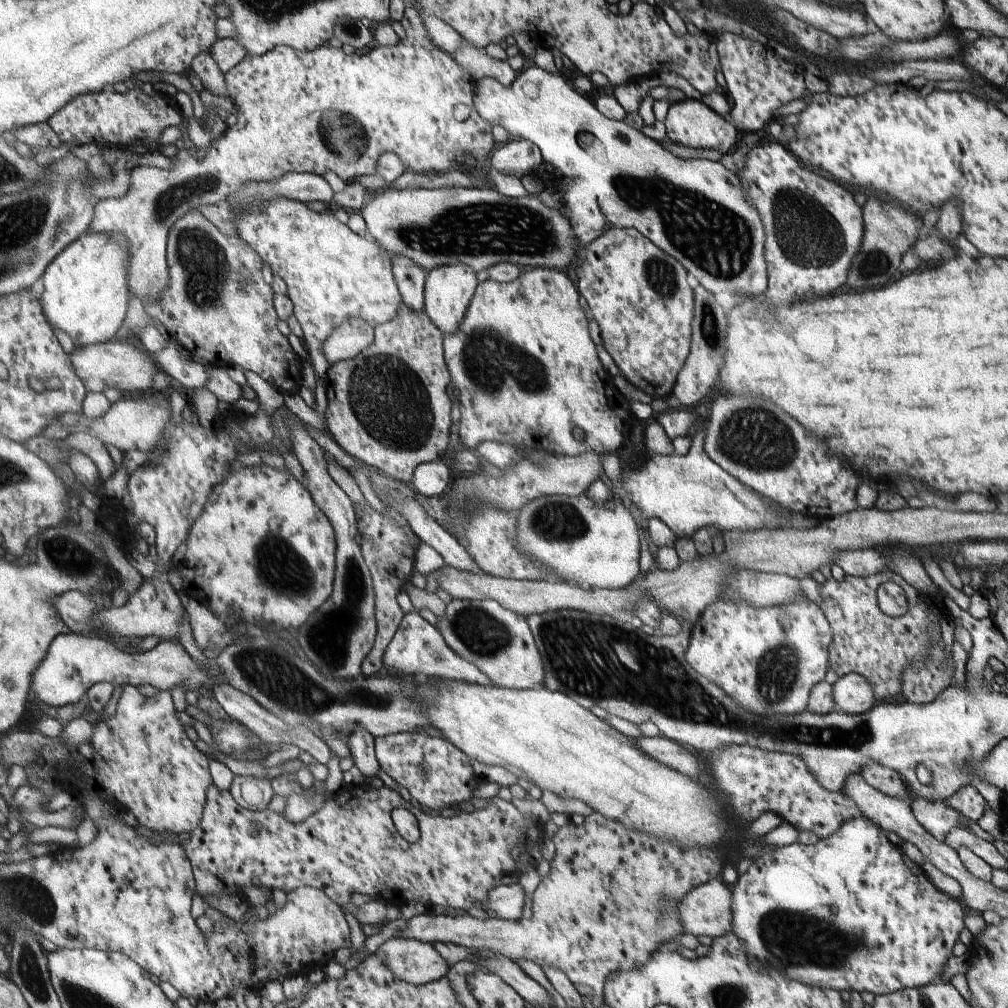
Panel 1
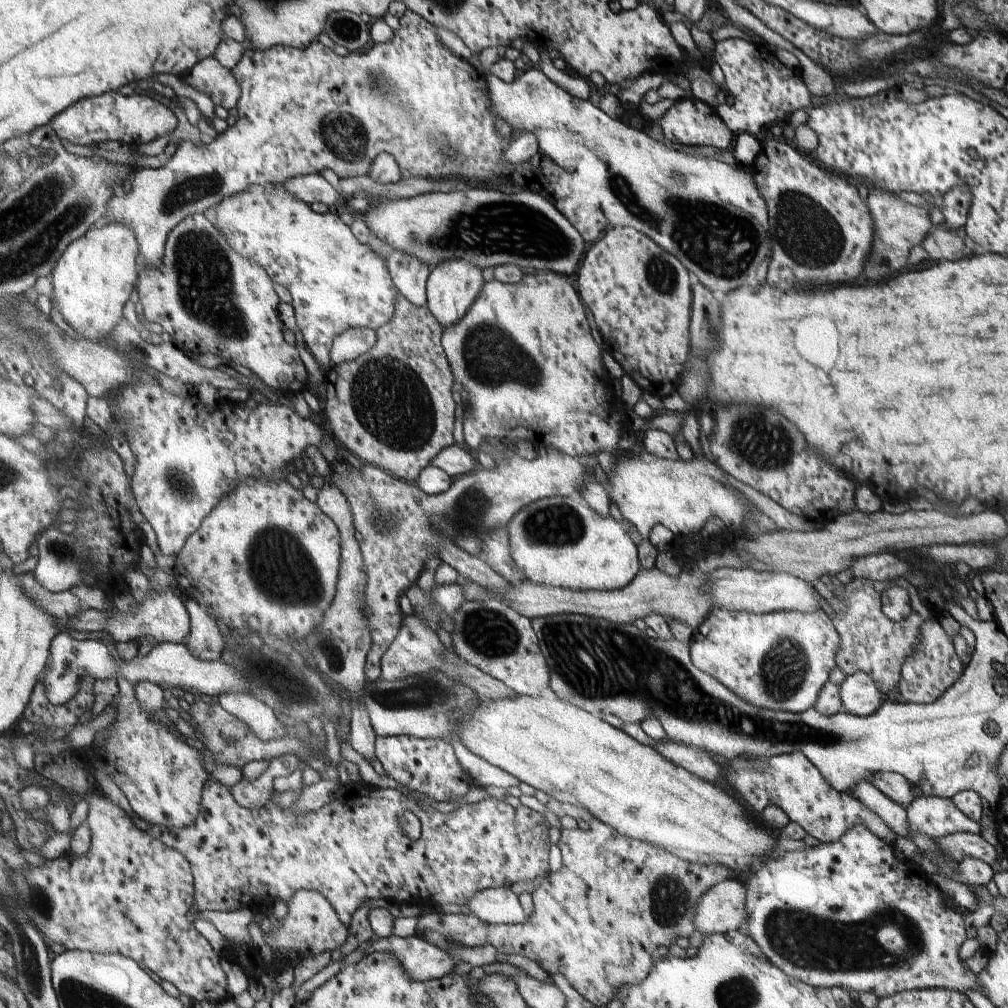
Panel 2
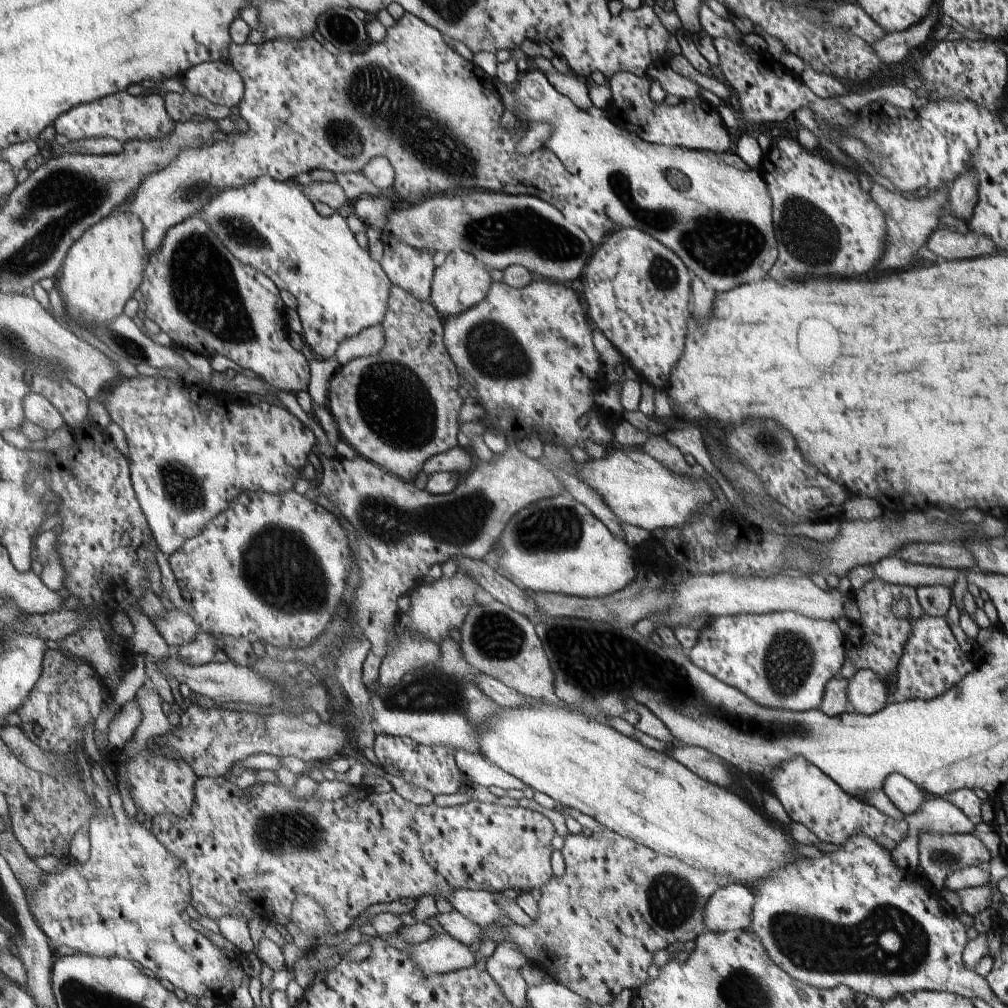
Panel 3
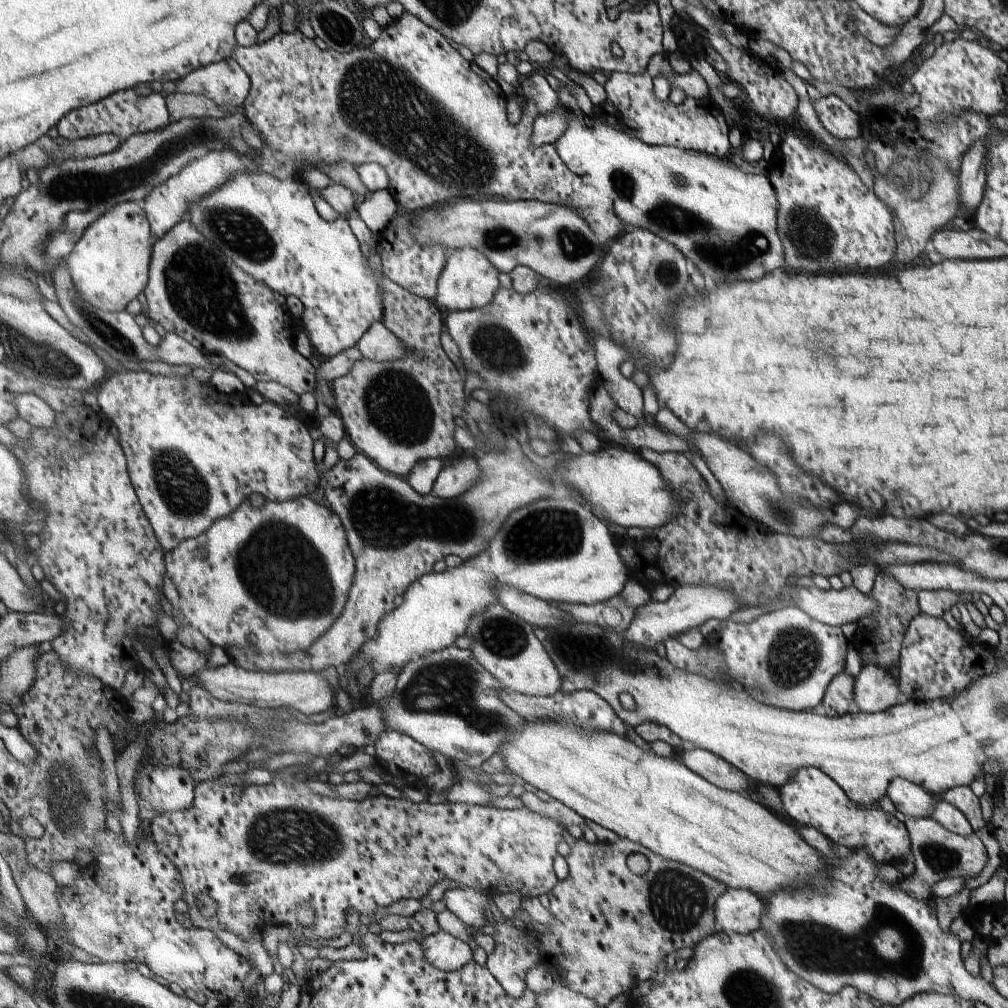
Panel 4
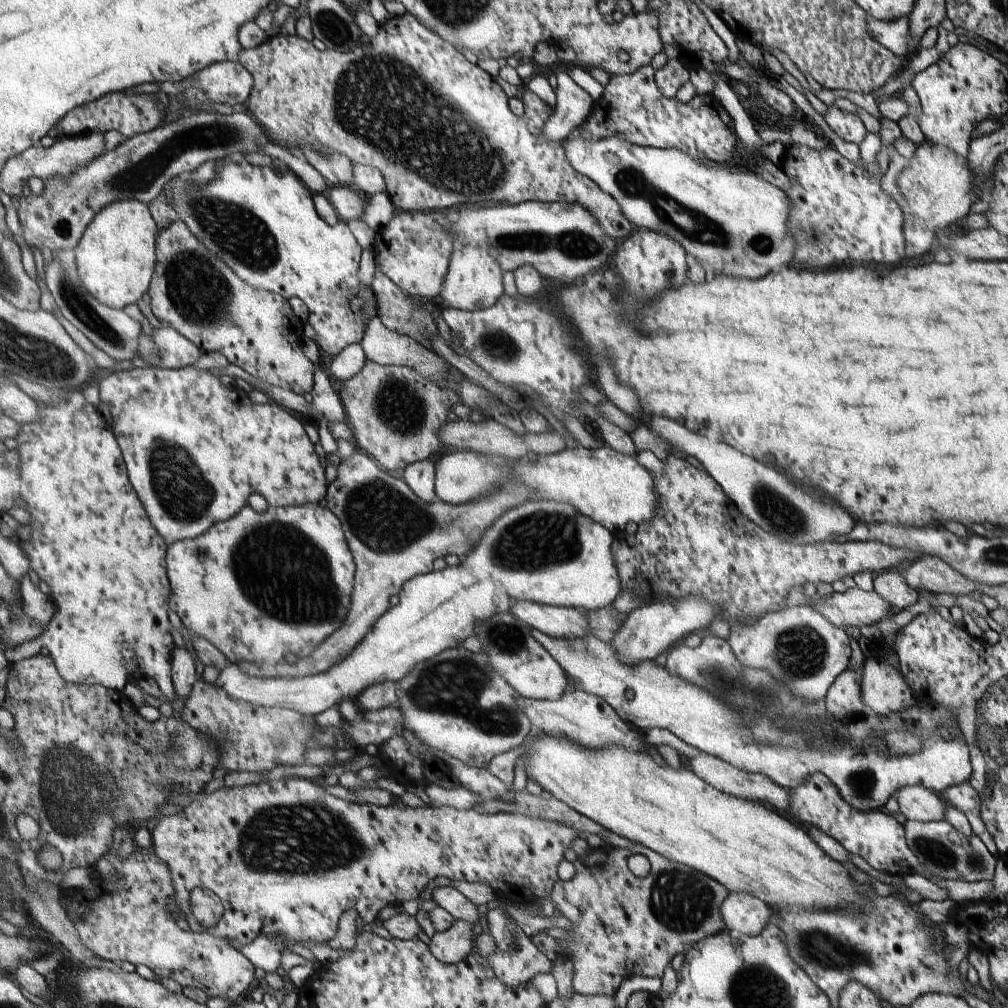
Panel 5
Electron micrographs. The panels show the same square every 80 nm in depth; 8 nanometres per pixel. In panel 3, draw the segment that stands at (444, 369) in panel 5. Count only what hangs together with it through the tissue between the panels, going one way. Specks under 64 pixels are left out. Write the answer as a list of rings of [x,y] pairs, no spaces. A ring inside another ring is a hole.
[[[382,324],[365,328],[360,335],[345,340],[338,347],[336,358],[342,366],[358,357],[376,357],[385,347],[385,329]]]

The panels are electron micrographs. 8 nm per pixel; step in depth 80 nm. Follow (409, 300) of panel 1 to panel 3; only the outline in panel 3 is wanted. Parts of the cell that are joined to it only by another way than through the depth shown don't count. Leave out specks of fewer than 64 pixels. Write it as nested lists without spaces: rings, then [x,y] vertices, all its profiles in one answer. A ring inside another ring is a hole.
[[[383,235],[380,266],[393,285],[406,289],[420,300],[431,298],[431,284],[436,266],[432,251],[421,251],[394,237]]]

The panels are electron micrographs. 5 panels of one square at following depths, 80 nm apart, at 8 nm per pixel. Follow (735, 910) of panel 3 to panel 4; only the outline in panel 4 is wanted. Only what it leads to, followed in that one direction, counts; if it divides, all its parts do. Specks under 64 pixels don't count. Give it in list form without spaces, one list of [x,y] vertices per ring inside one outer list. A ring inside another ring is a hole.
[[[728,888],[715,902],[719,930],[748,934],[761,928],[764,899],[746,889]]]

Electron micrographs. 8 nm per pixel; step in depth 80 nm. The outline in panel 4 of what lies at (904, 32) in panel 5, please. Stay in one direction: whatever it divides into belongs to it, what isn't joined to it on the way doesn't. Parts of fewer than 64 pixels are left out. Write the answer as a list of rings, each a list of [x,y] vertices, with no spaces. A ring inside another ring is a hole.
[[[862,9],[857,10],[856,13],[851,10],[851,26],[858,28],[860,33],[880,48],[894,48],[895,38],[903,27],[882,24],[869,14],[866,14]]]

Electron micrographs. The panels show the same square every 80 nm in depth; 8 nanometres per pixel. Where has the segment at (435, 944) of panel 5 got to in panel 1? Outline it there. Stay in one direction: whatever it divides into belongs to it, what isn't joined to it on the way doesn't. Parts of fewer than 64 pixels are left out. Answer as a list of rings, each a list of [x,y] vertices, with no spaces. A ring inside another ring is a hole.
[[[394,937],[374,953],[385,961],[396,977],[413,985],[425,985],[446,977],[450,966],[432,943]]]

